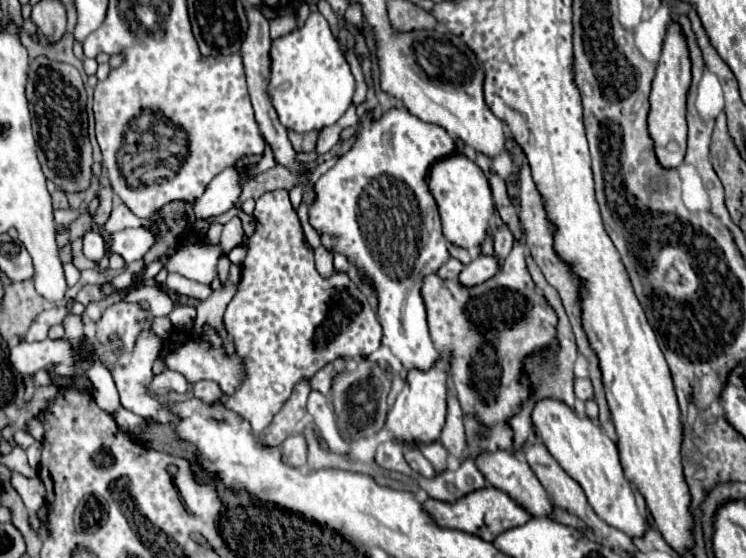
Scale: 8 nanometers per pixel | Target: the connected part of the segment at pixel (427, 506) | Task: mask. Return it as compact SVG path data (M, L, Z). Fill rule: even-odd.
M488 485L484 489L478 489L478 491L472 491L460 499L456 499L454 503L446 503L446 501L440 501L440 499L432 499L428 497L424 503L422 503L424 511L434 519L434 523L438 527L448 527L448 529L460 529L464 533L470 533L470 535L476 535L484 541L494 541L500 533L512 529L512 527L518 527L518 525L524 525L530 515L518 507L506 493L502 493L500 489Z

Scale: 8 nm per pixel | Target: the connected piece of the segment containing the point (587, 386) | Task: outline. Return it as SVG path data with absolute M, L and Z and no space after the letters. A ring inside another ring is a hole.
M576 379L576 383L574 383L574 391L576 391L576 397L578 397L580 401L594 399L594 391L592 391L592 383L590 383L590 379Z

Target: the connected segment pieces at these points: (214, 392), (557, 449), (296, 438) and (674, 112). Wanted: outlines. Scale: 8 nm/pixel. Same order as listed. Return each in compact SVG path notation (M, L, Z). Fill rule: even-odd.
M200 381L200 383L196 383L196 389L194 389L192 395L194 395L196 399L204 401L204 403L212 403L212 401L216 401L218 397L220 397L220 399L224 397L222 391L220 391L220 387L218 387L214 381Z
M544 399L536 403L532 421L536 425L538 437L542 439L550 455L584 489L588 503L592 505L596 515L630 537L642 537L648 529L648 523L646 517L642 517L638 511L634 489L620 465L620 453L616 443L608 435L604 435L602 429L596 427L588 417L580 419L574 409L560 401Z
M300 433L288 437L282 443L282 459L288 467L304 467L306 465L306 441Z
M672 21L666 31L664 49L660 55L660 63L656 67L656 77L652 81L650 93L650 115L648 127L654 139L656 157L664 167L678 167L684 161L686 153L686 95L692 83L692 63L686 37L678 21Z

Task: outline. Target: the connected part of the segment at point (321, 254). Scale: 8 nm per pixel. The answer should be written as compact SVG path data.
M318 247L318 249L314 251L314 259L316 259L316 269L318 269L318 273L320 273L320 275L328 277L328 275L332 275L332 273L334 273L332 257L334 257L334 255L332 255L330 251L326 251L324 247Z

